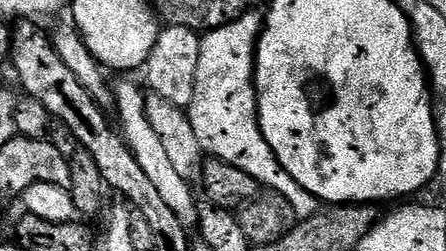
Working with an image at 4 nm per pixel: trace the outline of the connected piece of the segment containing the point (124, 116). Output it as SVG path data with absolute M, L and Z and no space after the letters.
M122 82L118 87L113 87L112 102L115 107L118 105L119 123L117 122L117 125L120 127L120 134L136 156L136 164L140 164L140 168L144 168L148 180L152 180L152 185L159 190L164 204L168 204L168 208L172 208L172 212L176 212L178 219L187 228L197 227L199 203L194 202L194 194L190 191L193 190L191 183L176 172L175 165L171 163L167 153L164 152L160 138L156 136L156 132L153 131L152 124L149 123L146 115L147 95L144 93L143 87L139 86L134 82Z

